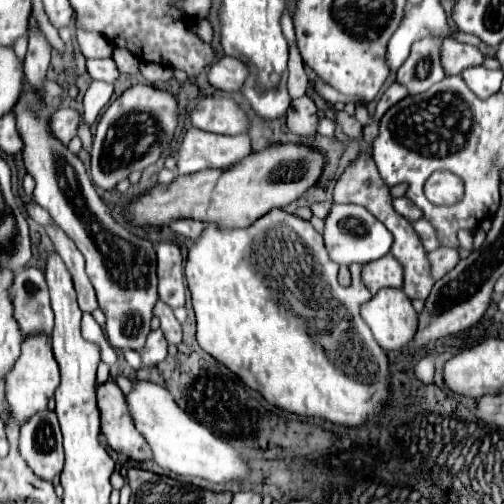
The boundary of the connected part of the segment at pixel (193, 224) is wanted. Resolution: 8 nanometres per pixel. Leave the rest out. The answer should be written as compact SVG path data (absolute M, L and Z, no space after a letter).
M176 220L170 224L170 228L186 238L192 238L192 240L196 240L204 232L204 224L196 222L196 220Z

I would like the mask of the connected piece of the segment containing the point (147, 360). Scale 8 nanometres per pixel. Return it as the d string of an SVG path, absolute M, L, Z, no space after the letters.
M158 328L154 330L148 340L146 340L146 346L144 350L140 352L142 356L142 364L144 366L156 366L158 362L162 362L166 358L166 348L168 348L168 342L164 338L164 332Z

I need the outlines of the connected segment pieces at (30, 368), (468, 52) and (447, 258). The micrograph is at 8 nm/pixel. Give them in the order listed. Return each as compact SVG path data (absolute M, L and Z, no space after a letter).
M30 334L28 338L22 338L22 352L18 360L14 362L12 370L6 374L6 398L10 404L10 416L22 424L30 414L36 414L38 410L44 410L48 406L48 400L54 396L54 390L60 382L58 364L52 354L52 346L48 344L46 334Z
M452 38L442 42L440 56L442 56L442 68L444 68L446 76L460 74L462 70L472 68L472 66L480 66L484 62L482 52L478 52L474 46L454 42Z
M444 246L444 248L438 248L438 250L430 252L428 258L430 258L430 264L432 264L434 280L440 280L460 262L460 252L450 248L450 246Z

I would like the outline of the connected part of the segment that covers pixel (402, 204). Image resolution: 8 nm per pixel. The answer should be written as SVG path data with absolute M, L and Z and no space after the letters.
M396 198L396 200L394 200L394 208L396 208L404 218L408 218L410 222L420 220L420 218L424 216L422 210L418 210L418 206L416 206L410 198Z

